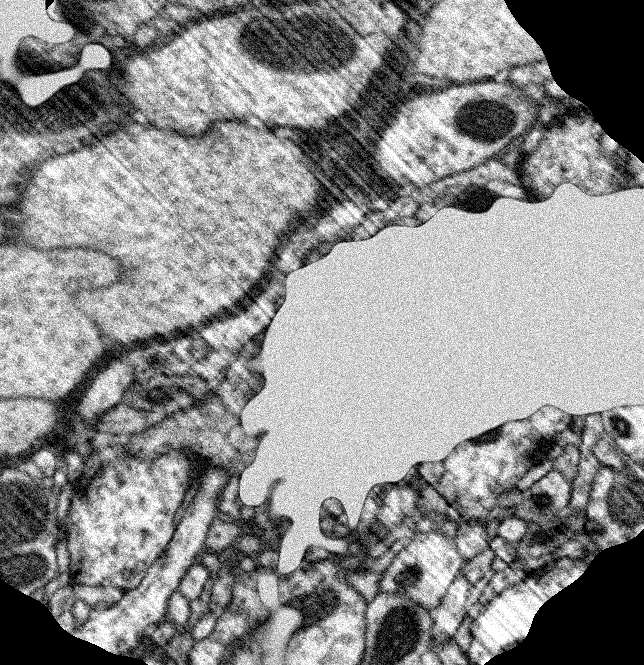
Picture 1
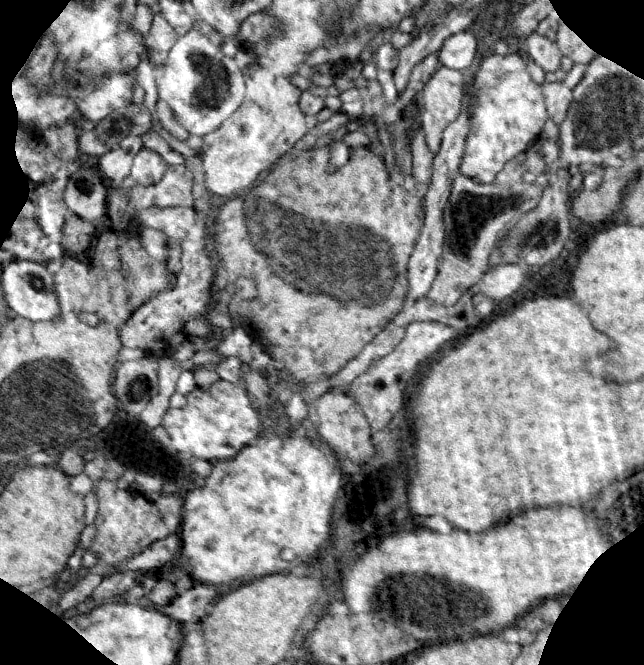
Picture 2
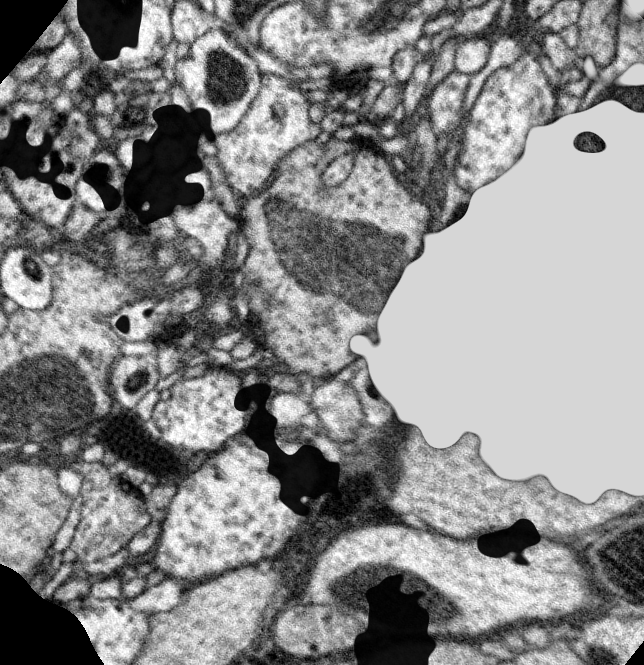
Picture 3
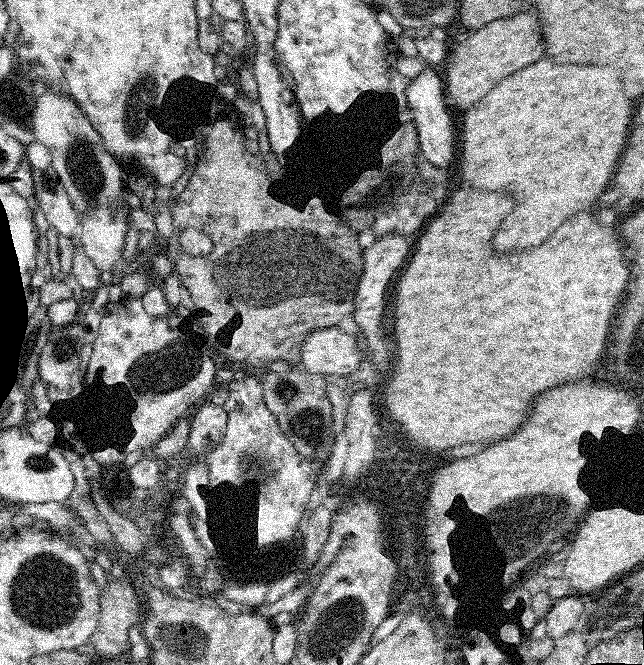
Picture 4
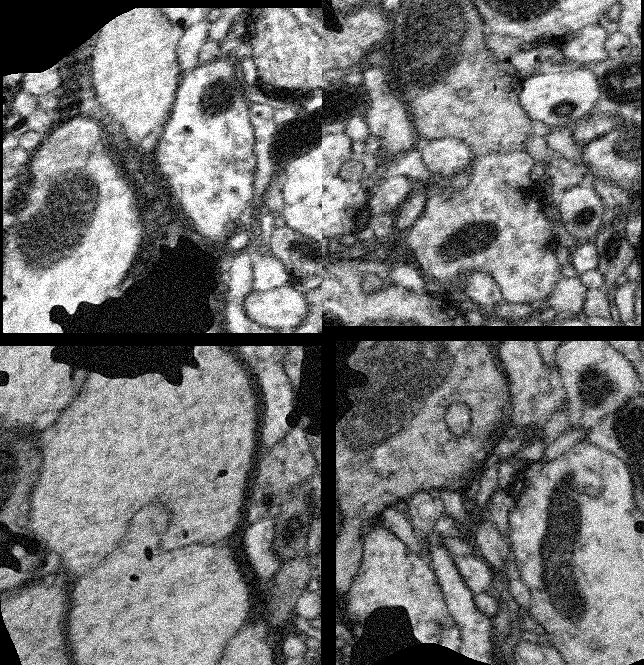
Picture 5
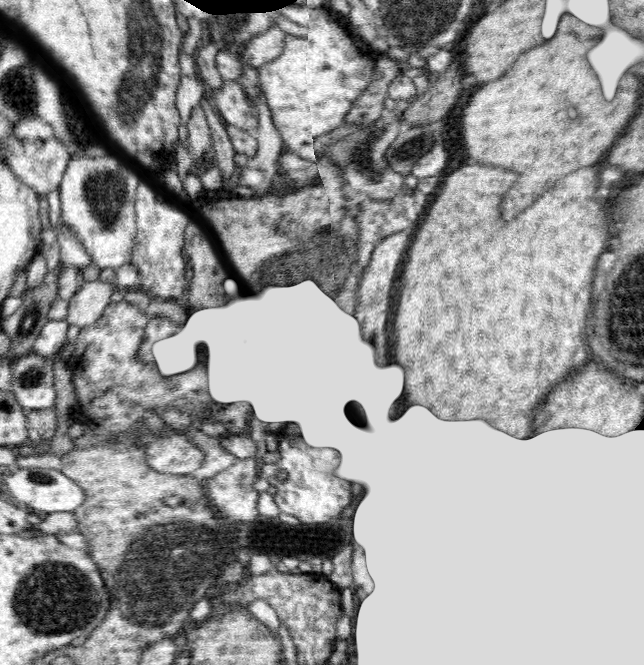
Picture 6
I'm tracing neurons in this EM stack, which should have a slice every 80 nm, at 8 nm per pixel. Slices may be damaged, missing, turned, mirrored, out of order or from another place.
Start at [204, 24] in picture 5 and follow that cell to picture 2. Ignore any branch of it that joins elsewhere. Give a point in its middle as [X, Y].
[193, 605]

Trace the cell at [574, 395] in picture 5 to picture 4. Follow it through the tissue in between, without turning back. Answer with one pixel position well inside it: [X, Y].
[103, 235]

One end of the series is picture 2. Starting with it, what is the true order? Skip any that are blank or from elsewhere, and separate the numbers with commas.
2, 3, 6, 5, 1, 4

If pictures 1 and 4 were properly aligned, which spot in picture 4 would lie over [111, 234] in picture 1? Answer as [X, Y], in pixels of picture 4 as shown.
[536, 260]

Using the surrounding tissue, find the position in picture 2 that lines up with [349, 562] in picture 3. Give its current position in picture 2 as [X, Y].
[373, 574]

